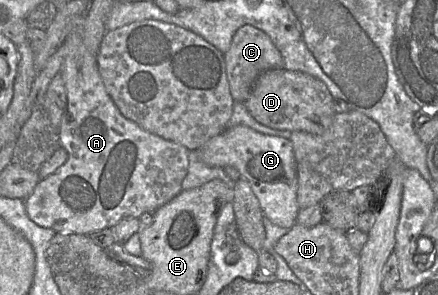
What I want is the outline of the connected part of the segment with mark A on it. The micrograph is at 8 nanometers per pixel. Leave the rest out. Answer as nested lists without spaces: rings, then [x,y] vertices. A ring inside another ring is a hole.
[[[76,25],[66,37],[64,41],[64,55],[65,58],[60,73],[66,88],[67,107],[59,127],[59,137],[60,145],[67,151],[68,158],[65,163],[61,165],[53,174],[41,179],[38,182],[32,194],[25,199],[25,208],[28,217],[41,227],[53,229],[56,233],[89,235],[92,232],[99,231],[104,228],[112,228],[123,218],[139,218],[144,212],[156,211],[158,208],[176,197],[182,191],[181,184],[188,172],[188,154],[190,150],[176,142],[166,140],[160,136],[143,130],[136,123],[125,118],[121,114],[114,101],[106,91],[99,72],[97,56],[92,54],[83,42],[82,25]]]

